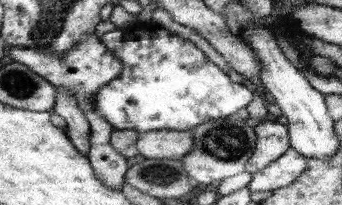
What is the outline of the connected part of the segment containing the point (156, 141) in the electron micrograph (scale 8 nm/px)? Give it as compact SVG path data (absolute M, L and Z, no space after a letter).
M157 130L140 132L136 146L145 159L183 160L195 143L191 130Z

